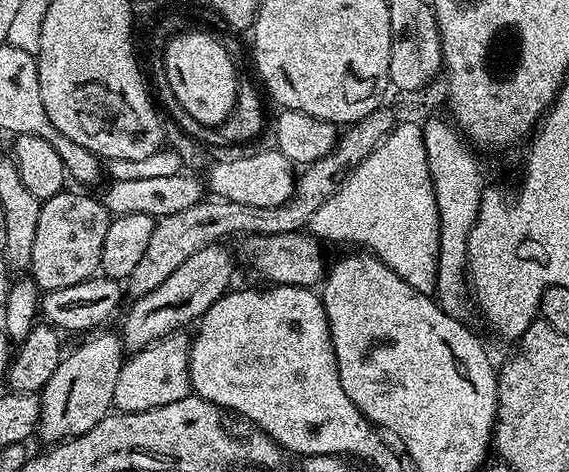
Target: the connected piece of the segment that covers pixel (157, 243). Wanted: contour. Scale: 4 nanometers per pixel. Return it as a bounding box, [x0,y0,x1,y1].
[125,106,395,298]

